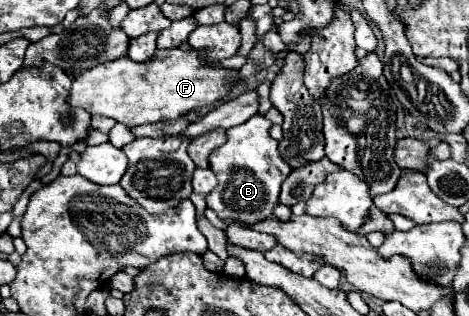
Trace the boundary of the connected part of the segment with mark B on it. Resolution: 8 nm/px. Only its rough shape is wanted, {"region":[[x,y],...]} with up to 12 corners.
{"region":[[255,114],[211,152],[207,206],[239,224],[271,216],[291,168]]}

